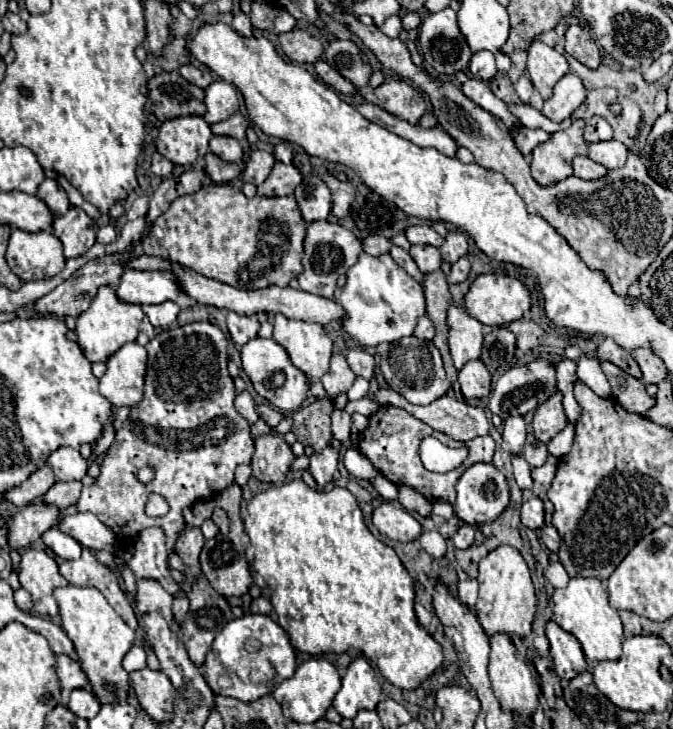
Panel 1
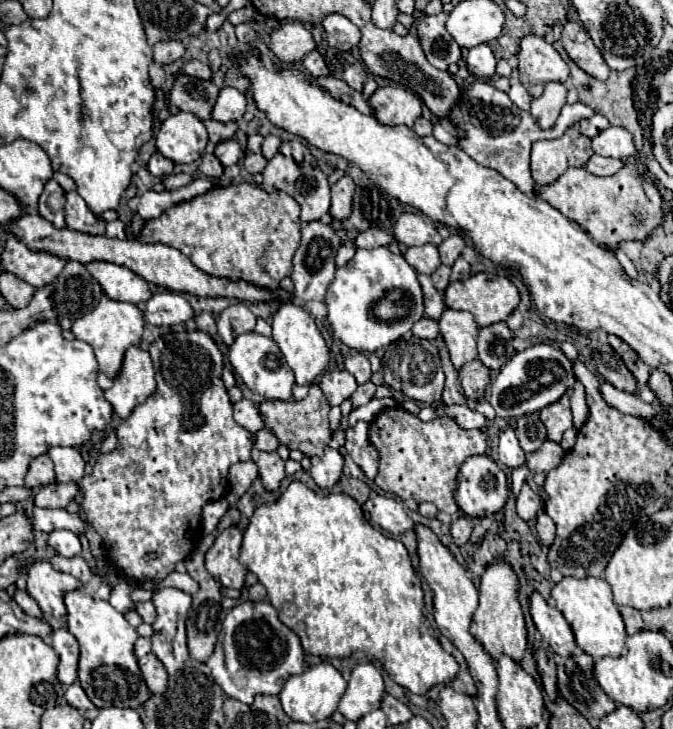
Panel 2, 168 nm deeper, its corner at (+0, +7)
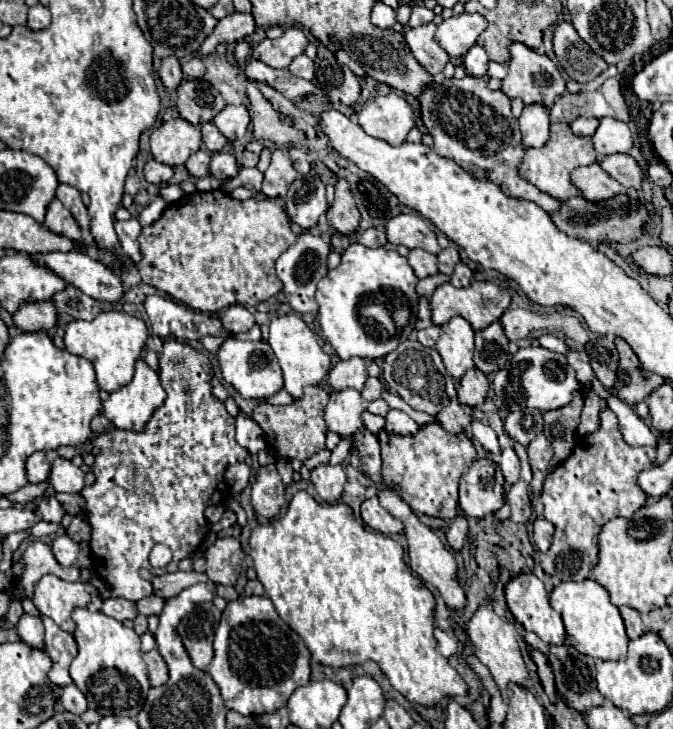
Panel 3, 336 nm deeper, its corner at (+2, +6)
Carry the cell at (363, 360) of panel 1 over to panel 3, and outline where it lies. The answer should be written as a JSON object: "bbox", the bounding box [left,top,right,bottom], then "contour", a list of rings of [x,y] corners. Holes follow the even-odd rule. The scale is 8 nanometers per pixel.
{"bbox":[327,358,367,390],"contour":[[[349,358],[337,362],[327,378],[327,384],[331,390],[345,390],[355,388],[363,390],[363,384],[367,380],[367,362],[363,358]]]}

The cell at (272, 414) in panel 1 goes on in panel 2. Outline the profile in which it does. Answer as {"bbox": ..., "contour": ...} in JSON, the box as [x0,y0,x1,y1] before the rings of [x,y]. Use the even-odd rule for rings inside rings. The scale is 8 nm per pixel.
{"bbox":[259,383,331,457],"contour":[[[315,383],[311,385],[309,395],[303,401],[263,401],[259,405],[259,413],[265,421],[265,427],[271,429],[281,443],[285,443],[289,449],[299,449],[309,457],[323,455],[323,449],[331,441],[329,403]]]}

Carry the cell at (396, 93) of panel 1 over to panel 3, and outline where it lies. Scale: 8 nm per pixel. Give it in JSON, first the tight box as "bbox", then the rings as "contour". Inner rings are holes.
{"bbox":[357,92,413,146],"contour":[[[391,92],[365,102],[357,112],[357,122],[369,136],[397,146],[413,128],[413,112],[403,98]]]}

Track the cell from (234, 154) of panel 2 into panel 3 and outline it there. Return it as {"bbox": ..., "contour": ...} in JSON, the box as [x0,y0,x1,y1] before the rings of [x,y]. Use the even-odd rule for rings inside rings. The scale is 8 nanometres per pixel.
{"bbox":[209,152,239,180],"contour":[[[215,152],[211,156],[209,172],[217,180],[227,180],[227,178],[233,178],[239,172],[239,166],[237,166],[237,160],[235,160],[233,154],[229,154],[229,152]]]}

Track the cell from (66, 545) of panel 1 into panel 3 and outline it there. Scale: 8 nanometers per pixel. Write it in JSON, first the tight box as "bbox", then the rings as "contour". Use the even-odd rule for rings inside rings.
{"bbox":[53,534,79,566],"contour":[[[61,534],[53,542],[53,554],[61,566],[75,566],[79,556],[79,544],[75,544],[67,534]]]}

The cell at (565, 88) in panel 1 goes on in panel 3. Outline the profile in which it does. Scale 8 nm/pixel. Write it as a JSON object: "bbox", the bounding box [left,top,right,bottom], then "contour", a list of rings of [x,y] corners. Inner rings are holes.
{"bbox":[519,104,549,148],"contour":[[[543,104],[523,108],[519,116],[523,148],[541,148],[549,138],[549,110]]]}

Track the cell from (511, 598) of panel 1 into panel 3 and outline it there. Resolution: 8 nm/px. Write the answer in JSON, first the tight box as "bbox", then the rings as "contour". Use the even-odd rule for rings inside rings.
{"bbox":[467,600,527,702],"contour":[[[487,600],[475,614],[473,618],[469,620],[469,626],[467,626],[467,634],[469,634],[469,640],[471,640],[471,646],[473,646],[473,654],[479,658],[481,664],[485,664],[497,684],[497,688],[501,690],[501,696],[503,700],[507,702],[507,686],[509,684],[517,684],[521,688],[527,688],[527,668],[525,668],[525,662],[521,658],[521,652],[519,652],[519,640],[517,640],[517,630],[505,622],[503,618],[499,618],[495,612],[493,612],[493,604],[491,600]]]}

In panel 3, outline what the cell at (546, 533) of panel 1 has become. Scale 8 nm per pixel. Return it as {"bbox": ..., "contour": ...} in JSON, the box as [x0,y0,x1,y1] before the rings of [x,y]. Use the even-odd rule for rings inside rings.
{"bbox":[533,518,553,552],"contour":[[[537,518],[533,522],[533,544],[535,544],[535,548],[539,552],[547,552],[551,538],[553,538],[553,524],[543,520],[543,518]]]}

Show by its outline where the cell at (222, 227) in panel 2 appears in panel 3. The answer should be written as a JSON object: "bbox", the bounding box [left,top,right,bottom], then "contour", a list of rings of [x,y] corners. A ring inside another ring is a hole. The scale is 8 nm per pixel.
{"bbox":[139,190,297,312],"contour":[[[223,190],[193,192],[183,200],[167,206],[157,222],[143,228],[139,236],[143,252],[139,274],[145,284],[155,286],[157,290],[169,294],[193,310],[219,312],[233,304],[257,306],[281,290],[281,280],[275,274],[275,262],[291,244],[295,244],[295,238],[297,236],[291,230],[289,216],[271,198],[259,196],[241,202],[233,200]]]}

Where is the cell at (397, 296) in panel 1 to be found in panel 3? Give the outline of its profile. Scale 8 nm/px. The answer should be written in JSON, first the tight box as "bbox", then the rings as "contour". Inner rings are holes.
{"bbox":[315,244,419,360],"contour":[[[351,244],[343,256],[341,264],[327,272],[327,276],[317,284],[315,300],[319,304],[319,324],[325,340],[333,346],[339,360],[347,360],[353,356],[365,360],[385,358],[401,340],[409,340],[415,330],[415,316],[417,316],[417,292],[415,284],[419,278],[415,276],[413,268],[409,266],[407,258],[403,258],[395,250],[385,248],[365,248],[361,244]],[[389,290],[389,306],[373,304],[367,298],[375,292]],[[401,294],[401,300],[395,300]],[[393,302],[409,306],[409,320],[393,320]]]}

